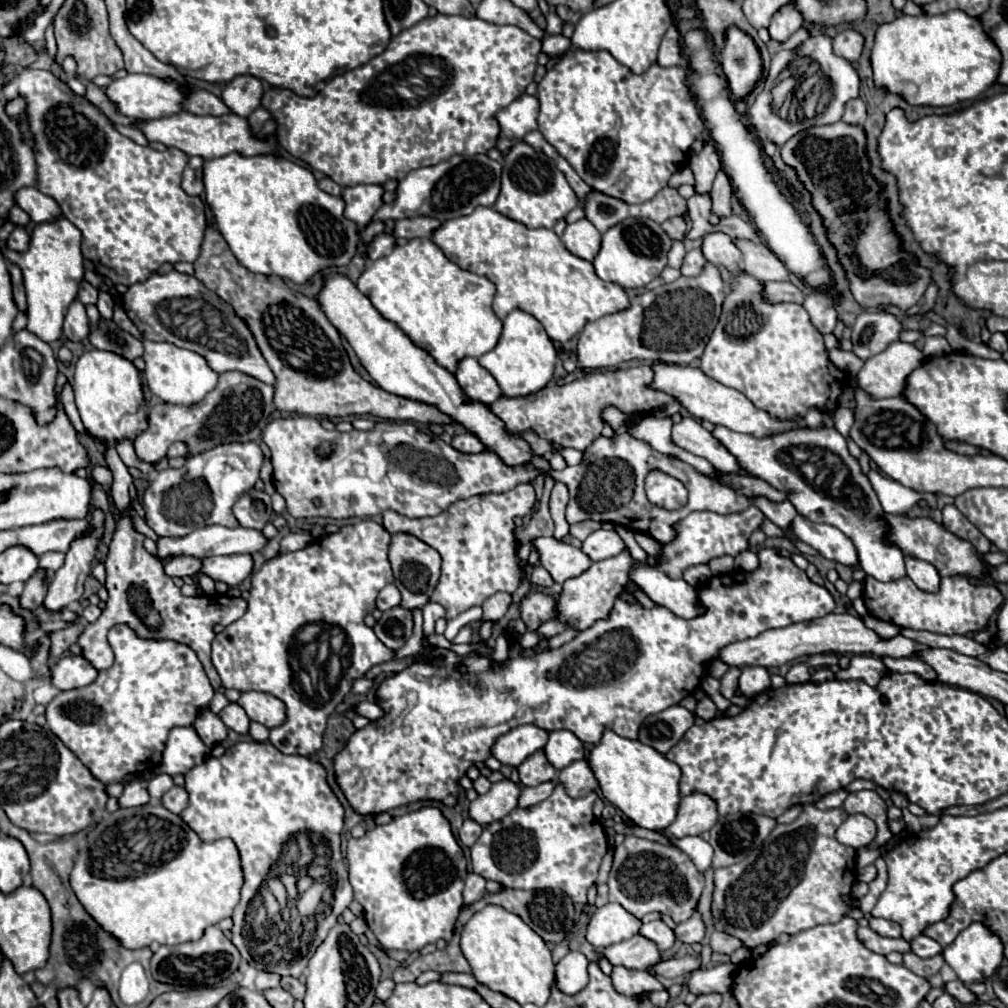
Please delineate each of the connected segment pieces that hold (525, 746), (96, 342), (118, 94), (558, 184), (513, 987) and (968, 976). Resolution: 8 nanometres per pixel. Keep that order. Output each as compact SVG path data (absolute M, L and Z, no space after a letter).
M520 725L508 731L506 735L502 735L494 743L492 753L500 763L518 767L526 757L542 749L546 745L546 739L548 739L548 731L536 725Z
M102 319L98 321L96 327L90 325L90 335L88 341L94 349L102 349L102 351L114 351L118 355L122 355L128 361L134 361L138 357L144 355L144 345L140 339L136 339L134 335L130 335L128 331L124 331L122 327L118 327L114 323L114 319Z
M126 75L122 79L114 79L106 87L106 97L114 105L116 113L128 117L128 119L162 119L170 117L174 113L182 111L182 99L184 93L174 81L162 81L152 75Z
M516 141L502 159L502 189L494 205L502 215L524 223L526 227L552 229L558 219L564 219L578 205L576 193L568 185L564 173L556 167L554 159L536 151L524 141Z
M488 905L472 915L460 937L462 953L468 959L478 983L518 1001L520 1005L534 1003L542 1007L542 1003L550 999L554 985L552 953L518 915L508 913L498 905Z
M972 923L944 949L942 957L964 985L972 985L994 975L1004 959L1002 951L1004 945L994 933L982 923Z

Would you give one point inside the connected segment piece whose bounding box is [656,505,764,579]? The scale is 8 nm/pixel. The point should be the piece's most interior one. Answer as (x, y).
(702, 536)

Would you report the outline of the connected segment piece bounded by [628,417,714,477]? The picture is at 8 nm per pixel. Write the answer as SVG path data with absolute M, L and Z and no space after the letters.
M664 417L664 419L642 419L638 423L630 423L628 425L628 433L634 435L634 439L640 439L640 441L648 443L656 451L666 453L666 455L674 455L674 457L682 459L684 463L692 465L696 471L714 477L714 467L706 459L696 457L696 455L676 447L670 441L670 427L672 427L670 417Z

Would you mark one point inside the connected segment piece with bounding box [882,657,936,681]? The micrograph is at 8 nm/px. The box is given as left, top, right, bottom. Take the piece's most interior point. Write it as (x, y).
(915, 666)

